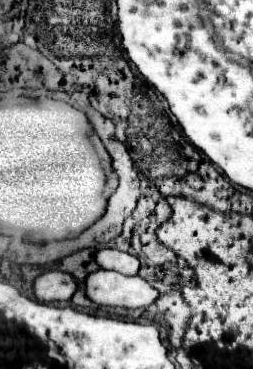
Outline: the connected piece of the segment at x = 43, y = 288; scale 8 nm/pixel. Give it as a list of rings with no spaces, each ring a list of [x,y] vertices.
[[[44,272],[34,280],[34,294],[40,302],[68,302],[76,292],[76,280],[66,272]]]

